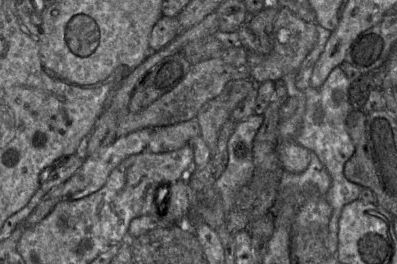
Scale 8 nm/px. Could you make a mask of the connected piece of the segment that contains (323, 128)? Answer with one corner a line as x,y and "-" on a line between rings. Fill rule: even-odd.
317,24
318,40
315,47
307,55
301,64
295,77
295,85
306,97
306,109
302,119
301,127
294,140
312,153
316,154
325,166
331,178
331,186
324,197
332,208
331,217
340,217
343,207
359,199
362,187
349,181
344,175
344,165
355,151
353,141
347,131
347,117
354,109
361,110
368,93
373,87
372,73
362,74
354,81
350,81
340,66
335,67
320,88
314,88
310,84
313,68
325,48
332,31
-
321,107
324,117
321,122
314,120
316,109

